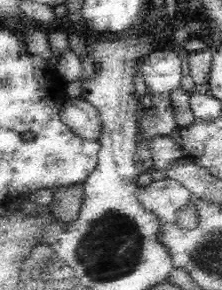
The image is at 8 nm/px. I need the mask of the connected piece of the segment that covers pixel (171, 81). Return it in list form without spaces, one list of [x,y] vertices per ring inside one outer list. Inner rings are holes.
[[[152,51],[144,58],[140,78],[146,82],[149,93],[172,93],[179,88],[182,76],[177,51]]]

